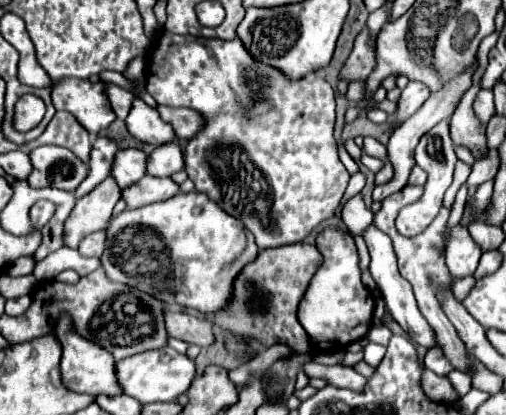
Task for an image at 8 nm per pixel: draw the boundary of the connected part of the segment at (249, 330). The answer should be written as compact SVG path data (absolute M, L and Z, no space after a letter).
M294 243L282 245L274 249L262 249L258 257L248 263L232 283L232 297L228 305L216 313L198 313L194 309L184 309L186 313L194 313L196 317L208 319L224 331L230 331L238 337L246 337L250 341L258 341L264 347L272 345L288 345L296 353L308 353L312 349L306 331L296 319L298 303L322 263L322 255L314 245Z

